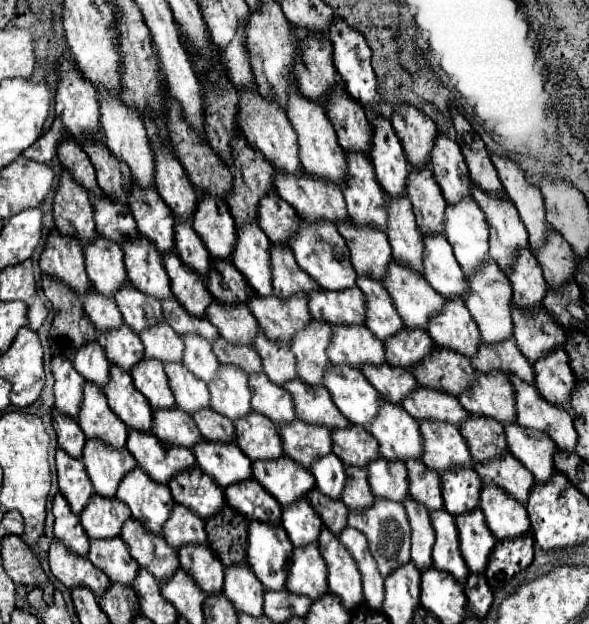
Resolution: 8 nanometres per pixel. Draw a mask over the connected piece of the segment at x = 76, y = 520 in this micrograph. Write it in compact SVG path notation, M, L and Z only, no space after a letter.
M58 491L56 497L54 497L54 517L56 517L56 523L54 523L54 535L66 543L66 547L78 555L88 555L88 545L90 545L90 539L80 523L80 517L72 513L66 497Z

